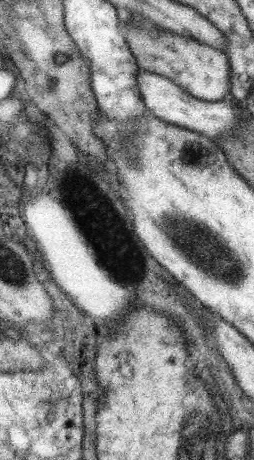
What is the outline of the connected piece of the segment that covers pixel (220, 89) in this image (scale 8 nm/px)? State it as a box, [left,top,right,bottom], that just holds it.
[119,16,230,101]

